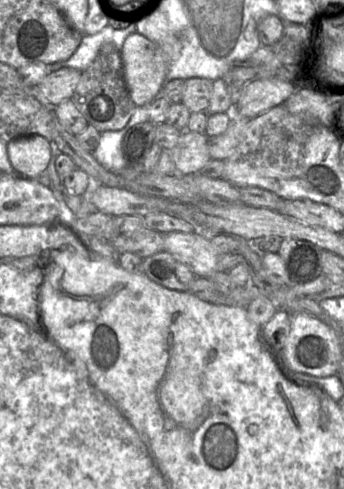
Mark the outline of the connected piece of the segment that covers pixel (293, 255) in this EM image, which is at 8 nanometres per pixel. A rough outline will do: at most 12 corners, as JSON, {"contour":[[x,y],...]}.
{"contour":[[284,238],[278,250],[290,285],[324,276],[317,245]]}

